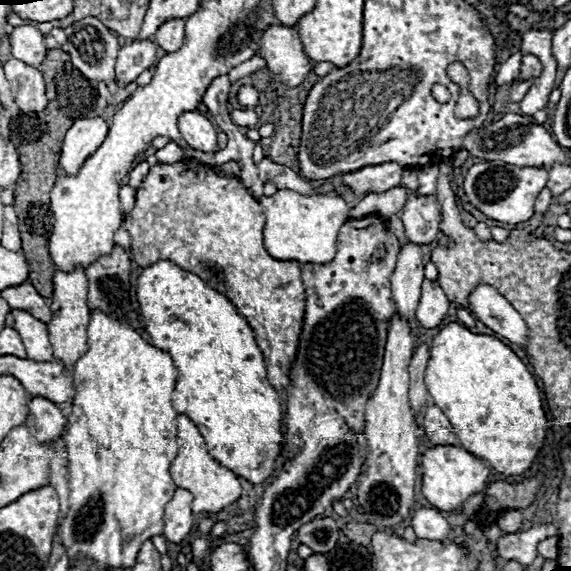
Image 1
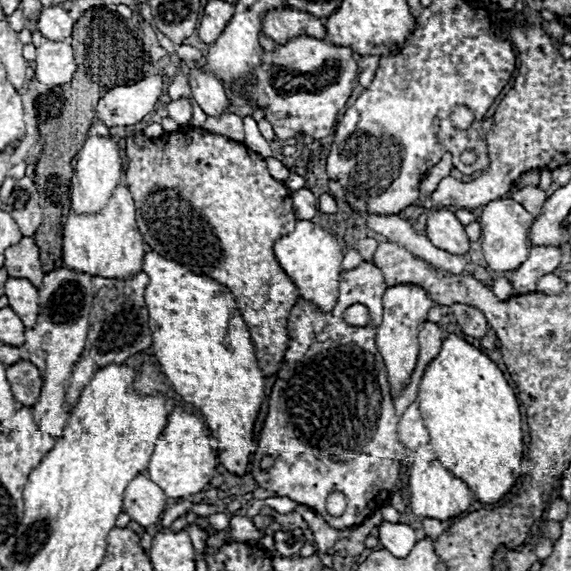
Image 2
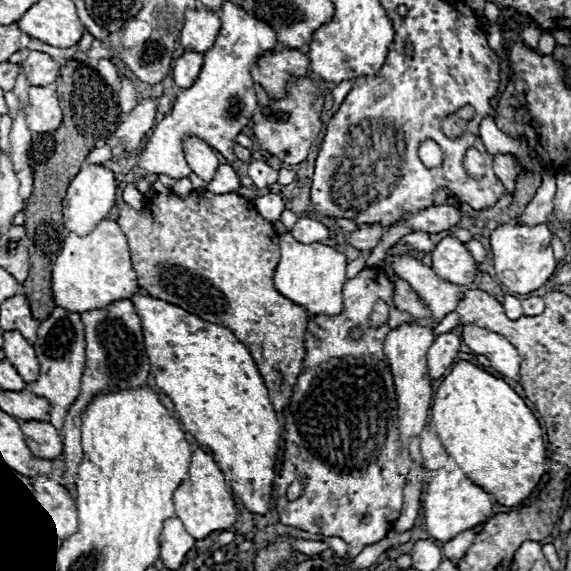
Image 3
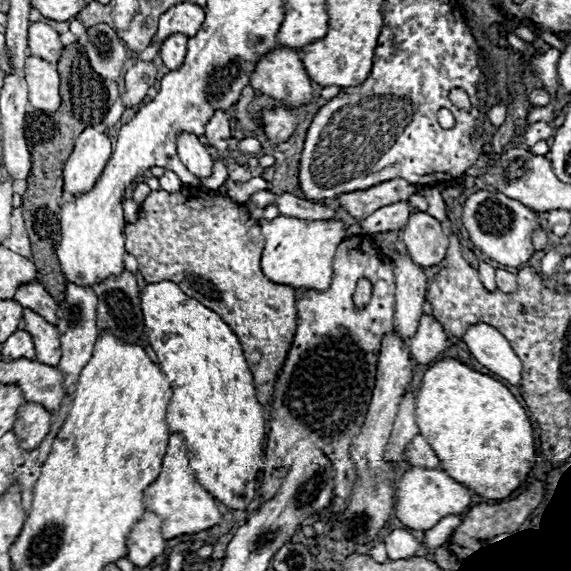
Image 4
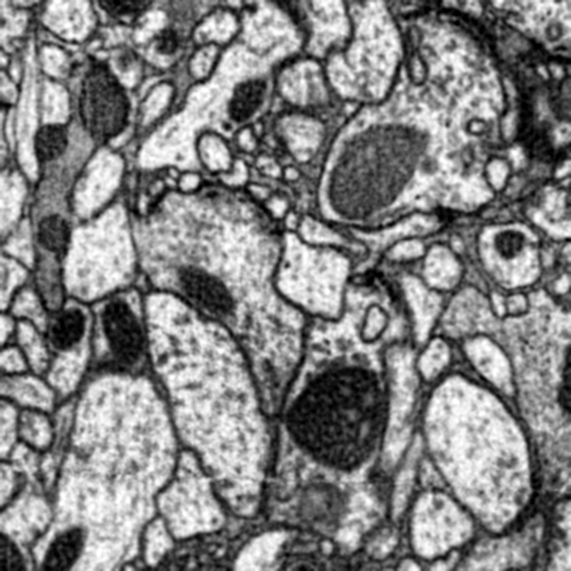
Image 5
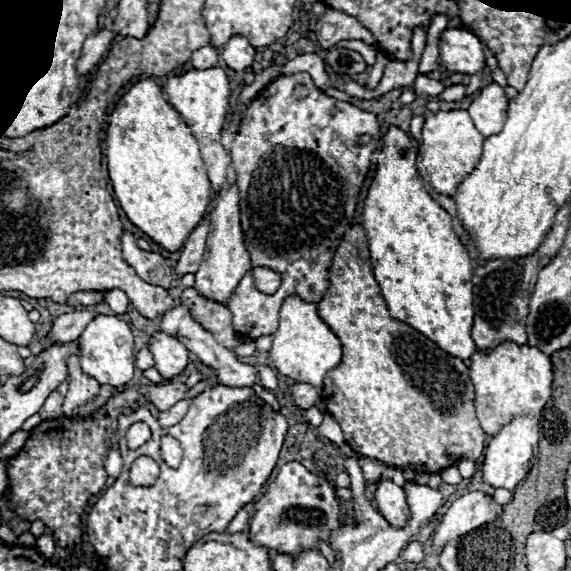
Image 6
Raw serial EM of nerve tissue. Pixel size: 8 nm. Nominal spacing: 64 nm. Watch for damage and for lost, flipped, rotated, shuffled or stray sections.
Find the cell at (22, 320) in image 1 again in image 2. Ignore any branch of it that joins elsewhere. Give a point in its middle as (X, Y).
(25, 298)

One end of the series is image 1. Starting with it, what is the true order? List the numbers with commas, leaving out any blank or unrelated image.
1, 4, 5, 3, 6, 2

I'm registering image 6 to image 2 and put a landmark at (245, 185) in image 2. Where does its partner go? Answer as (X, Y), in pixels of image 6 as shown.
(368, 419)

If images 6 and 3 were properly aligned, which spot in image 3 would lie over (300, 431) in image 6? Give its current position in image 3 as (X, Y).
(296, 197)

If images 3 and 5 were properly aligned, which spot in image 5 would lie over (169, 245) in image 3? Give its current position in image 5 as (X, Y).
(172, 235)

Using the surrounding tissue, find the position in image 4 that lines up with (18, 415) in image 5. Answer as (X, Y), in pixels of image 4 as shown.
(14, 407)

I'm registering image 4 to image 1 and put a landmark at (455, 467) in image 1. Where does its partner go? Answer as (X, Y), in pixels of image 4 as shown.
(438, 493)

